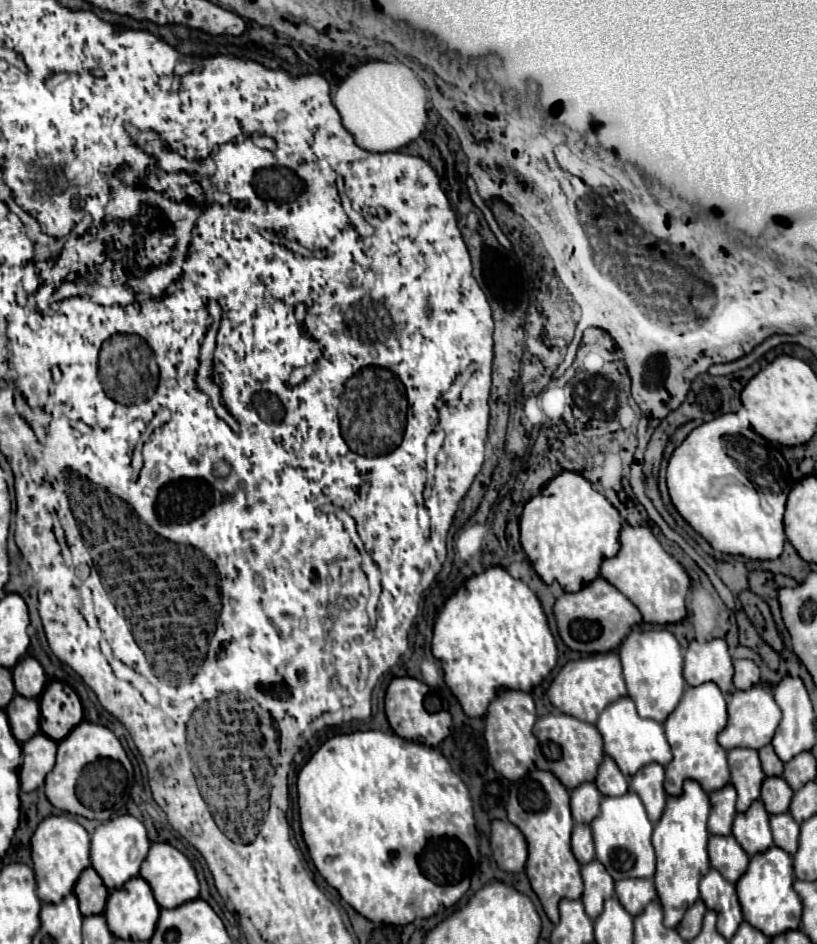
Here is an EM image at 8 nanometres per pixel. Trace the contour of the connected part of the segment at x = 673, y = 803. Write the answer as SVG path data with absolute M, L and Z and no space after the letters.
M686 780L680 796L668 796L666 808L660 820L654 824L654 834L652 834L652 846L656 852L654 886L664 910L664 922L670 928L676 928L686 908L698 900L698 882L710 870L710 860L706 850L710 838L706 830L708 814L710 814L708 794L698 786L698 782Z

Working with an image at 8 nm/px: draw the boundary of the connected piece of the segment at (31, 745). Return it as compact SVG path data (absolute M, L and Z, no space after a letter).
M38 732L34 738L22 744L22 764L20 764L20 788L24 792L32 792L44 786L46 774L54 768L56 758L56 742L46 738L46 734Z

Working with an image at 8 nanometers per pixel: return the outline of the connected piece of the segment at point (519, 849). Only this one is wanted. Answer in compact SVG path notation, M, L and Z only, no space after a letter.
M492 820L490 832L492 856L500 870L522 872L526 864L526 840L522 832L508 820Z

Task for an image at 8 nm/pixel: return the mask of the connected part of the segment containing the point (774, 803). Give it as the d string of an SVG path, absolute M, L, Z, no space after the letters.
M774 776L774 778L764 778L760 800L764 802L768 814L780 814L788 812L792 794L794 792L790 790L790 786L786 786L786 782L780 776Z

